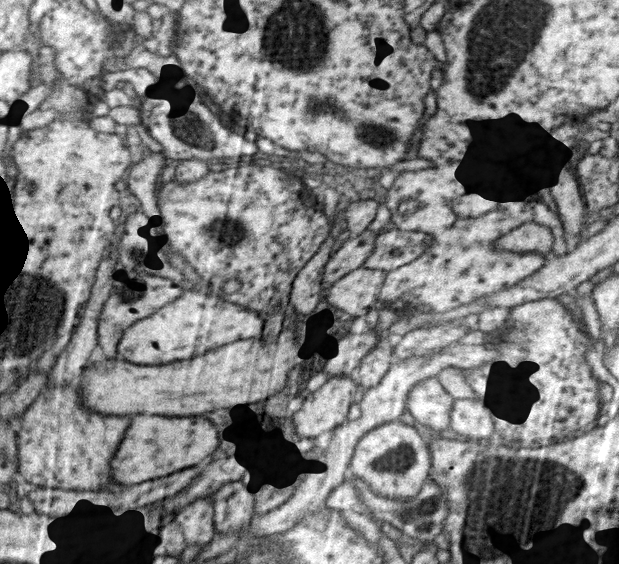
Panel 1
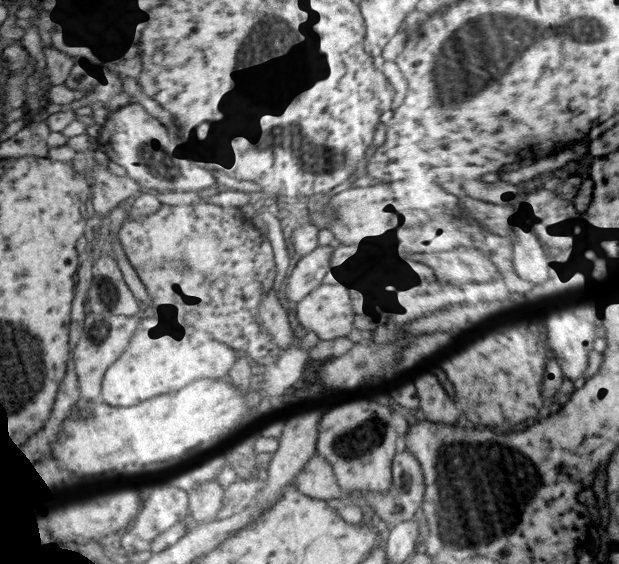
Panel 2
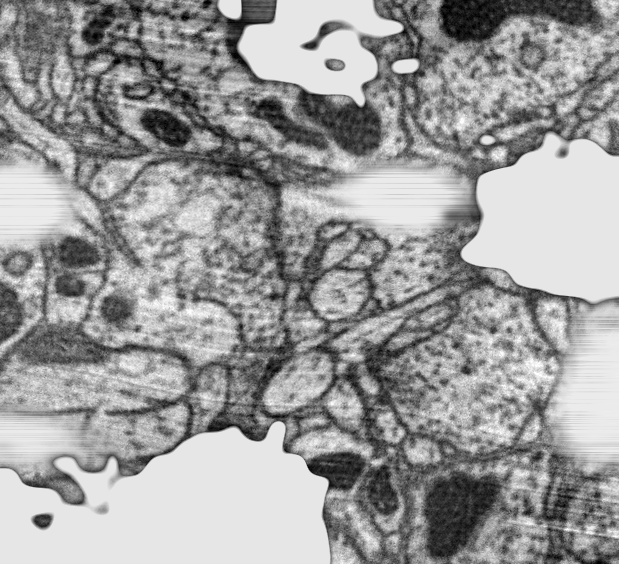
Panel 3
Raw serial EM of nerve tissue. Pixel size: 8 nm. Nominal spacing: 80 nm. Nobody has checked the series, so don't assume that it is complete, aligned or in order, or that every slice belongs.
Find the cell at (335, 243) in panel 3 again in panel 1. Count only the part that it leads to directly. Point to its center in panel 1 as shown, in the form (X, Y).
(352, 255)

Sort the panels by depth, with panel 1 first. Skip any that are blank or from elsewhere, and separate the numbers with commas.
1, 2, 3

